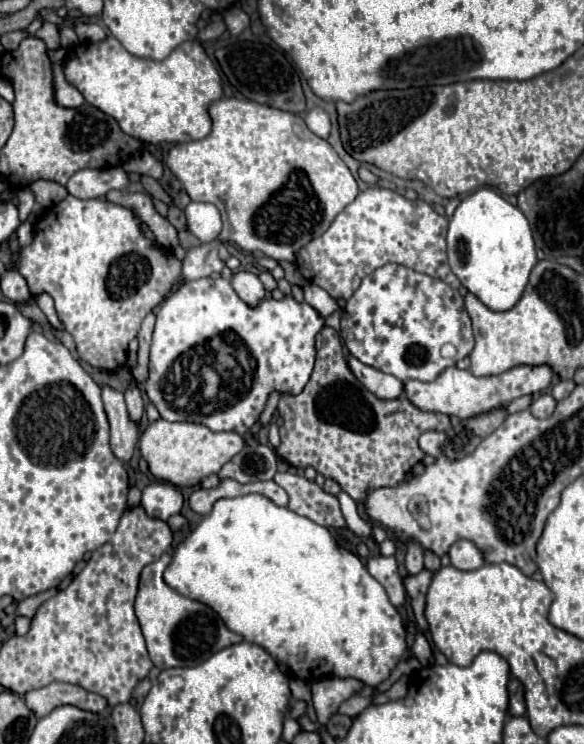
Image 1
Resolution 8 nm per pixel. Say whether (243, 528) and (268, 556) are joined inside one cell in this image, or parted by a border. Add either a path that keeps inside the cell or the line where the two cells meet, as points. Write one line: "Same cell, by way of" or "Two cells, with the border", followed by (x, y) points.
Same cell, by way of (257, 542)

